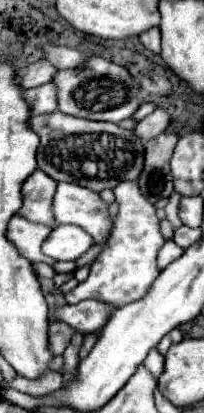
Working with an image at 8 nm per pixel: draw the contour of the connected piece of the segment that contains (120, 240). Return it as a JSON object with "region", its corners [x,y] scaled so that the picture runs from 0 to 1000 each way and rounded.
{"region":[[[598,436],[559,455],[559,470],[588,508],[559,533],[539,581],[441,644],[441,668],[324,712],[333,736],[382,736],[451,722],[588,746],[608,736],[686,726],[784,663],[765,644],[765,620],[775,605],[804,596],[804,576],[784,567],[784,528],[765,523],[765,504],[696,475],[667,436]]]}

